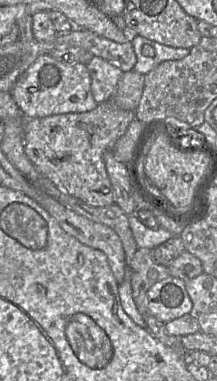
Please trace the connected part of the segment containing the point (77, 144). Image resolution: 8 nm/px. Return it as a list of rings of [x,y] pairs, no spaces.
[[[111,98],[86,112],[26,119],[25,154],[38,171],[59,189],[88,205],[108,206],[114,203],[114,191],[103,154],[106,150],[112,149],[135,118],[135,111],[119,108]]]

